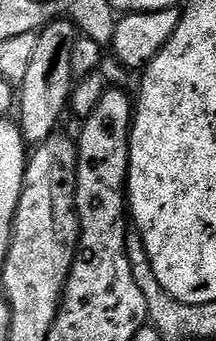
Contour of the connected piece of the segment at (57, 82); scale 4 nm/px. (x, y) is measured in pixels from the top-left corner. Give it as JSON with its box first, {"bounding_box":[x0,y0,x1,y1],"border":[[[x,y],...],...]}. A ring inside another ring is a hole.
{"bounding_box":[18,21,78,144],"border":[[[71,21],[49,22],[36,34],[34,56],[26,72],[26,80],[18,86],[18,125],[25,143],[39,144],[57,129],[56,126],[69,109],[74,79],[71,74],[71,46],[75,44],[78,30]]]}

